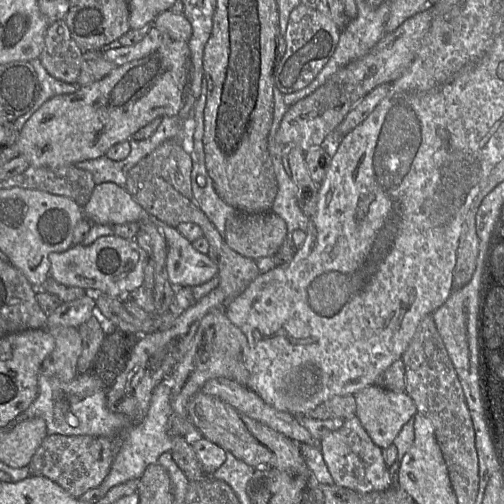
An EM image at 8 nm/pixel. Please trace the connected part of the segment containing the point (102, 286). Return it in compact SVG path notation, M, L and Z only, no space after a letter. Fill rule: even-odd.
M116 235L102 236L92 244L75 244L63 252L51 252L49 277L66 286L74 286L104 293L111 297L123 297L144 283L146 252L136 240L127 240Z

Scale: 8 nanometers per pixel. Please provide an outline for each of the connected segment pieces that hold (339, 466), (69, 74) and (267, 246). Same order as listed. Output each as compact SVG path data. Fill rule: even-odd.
M357 416L344 420L339 429L321 438L320 448L336 485L360 493L383 491L394 485L389 469L383 460L382 449L372 441Z
M58 20L48 26L45 34L44 48L38 58L47 72L54 78L66 83L77 83L82 63L82 49L71 37L64 20Z
M236 209L225 225L224 241L253 260L273 257L288 236L286 222L273 211L246 213Z

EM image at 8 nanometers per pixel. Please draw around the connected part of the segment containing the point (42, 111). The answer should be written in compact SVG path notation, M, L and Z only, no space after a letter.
M172 39L155 52L116 67L108 76L97 82L80 87L74 93L48 99L19 131L19 154L23 155L31 166L47 168L58 168L105 155L112 146L129 140L154 119L178 115L190 91L190 63L188 42Z

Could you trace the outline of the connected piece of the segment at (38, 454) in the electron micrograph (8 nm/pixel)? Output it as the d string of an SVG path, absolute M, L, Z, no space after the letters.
M46 435L27 465L31 476L43 476L61 486L72 497L79 498L86 491L101 485L110 471L119 449L119 438L89 435Z

